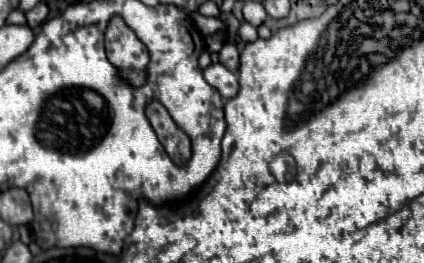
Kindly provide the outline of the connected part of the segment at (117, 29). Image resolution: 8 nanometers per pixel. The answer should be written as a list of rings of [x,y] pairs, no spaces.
[[[112,17],[106,29],[106,55],[108,59],[122,69],[124,77],[132,85],[142,85],[146,81],[146,65],[148,65],[148,51],[144,43],[128,29],[122,17]]]

